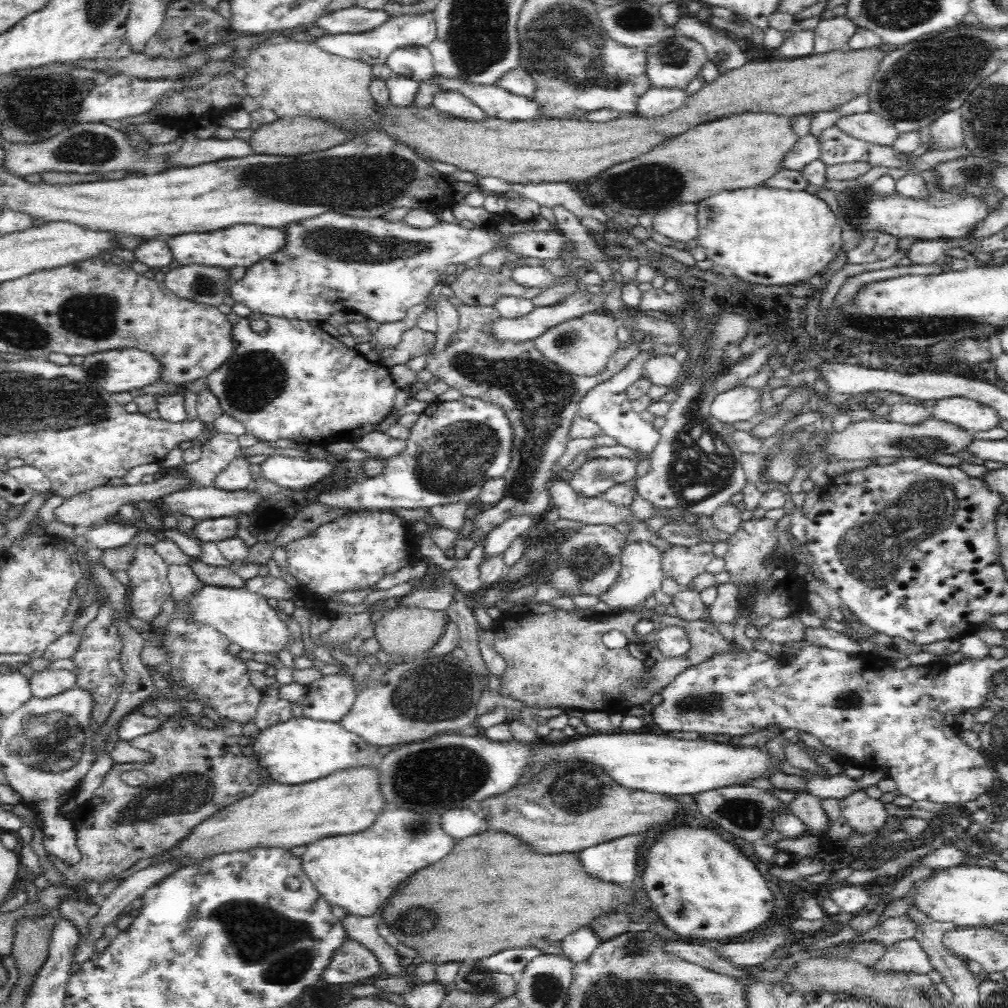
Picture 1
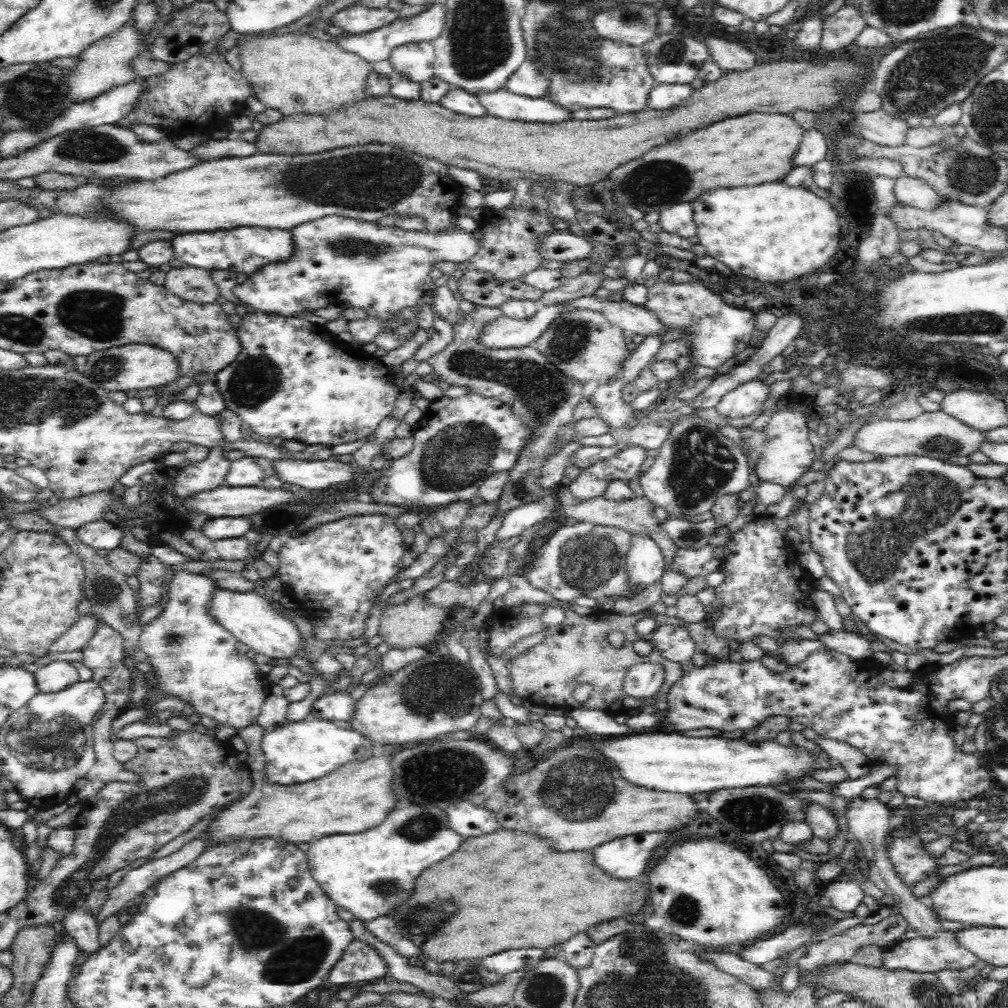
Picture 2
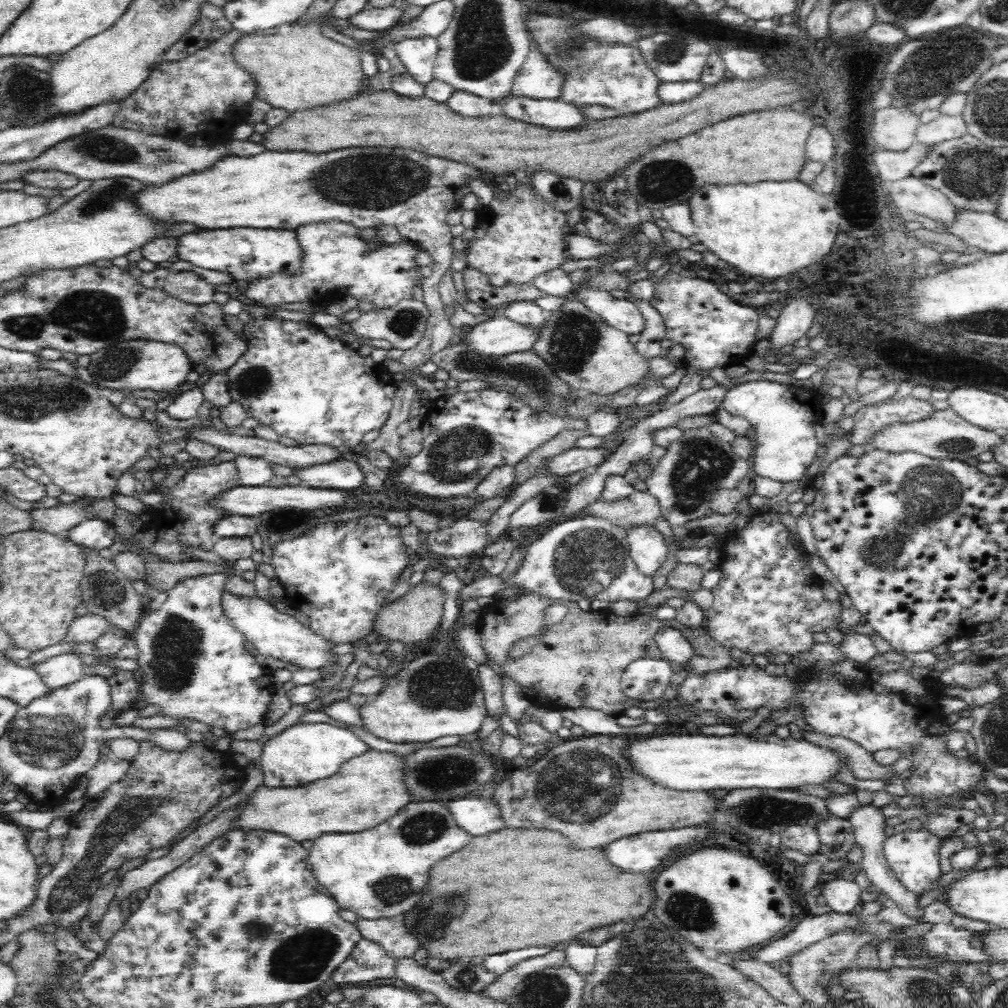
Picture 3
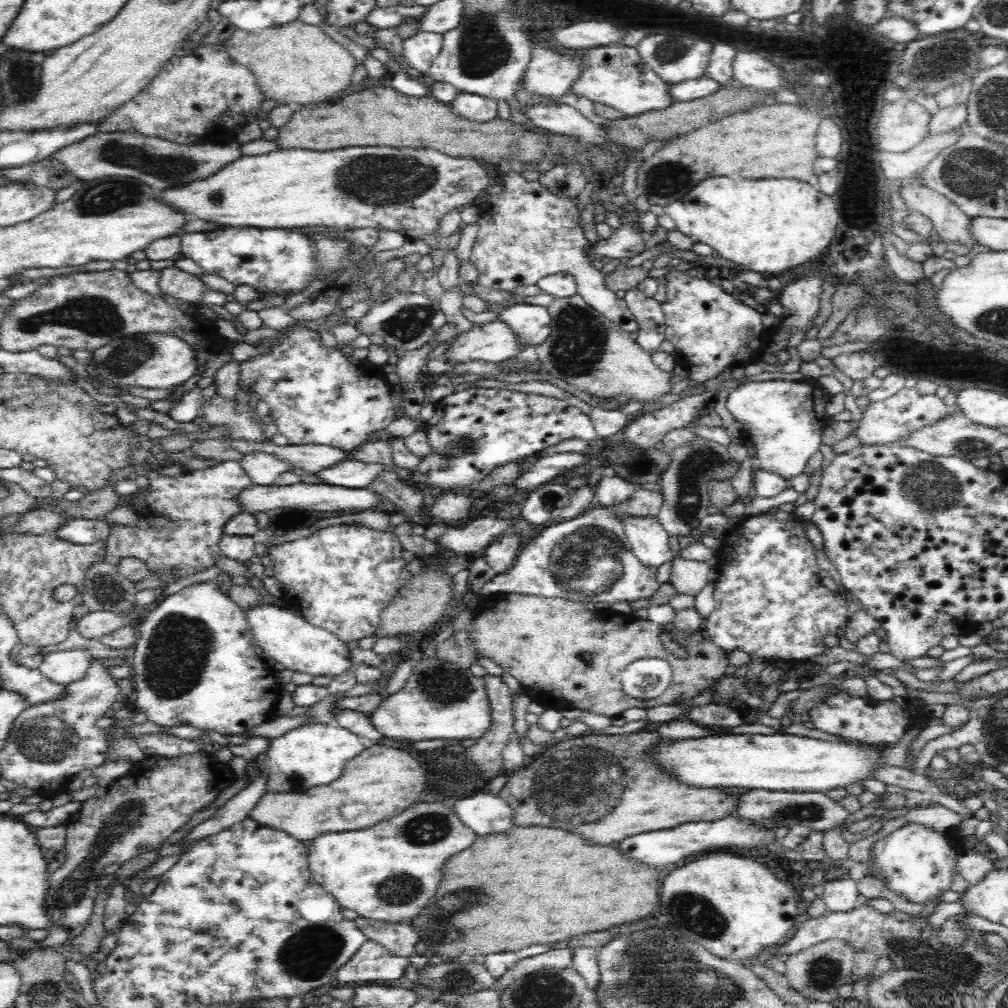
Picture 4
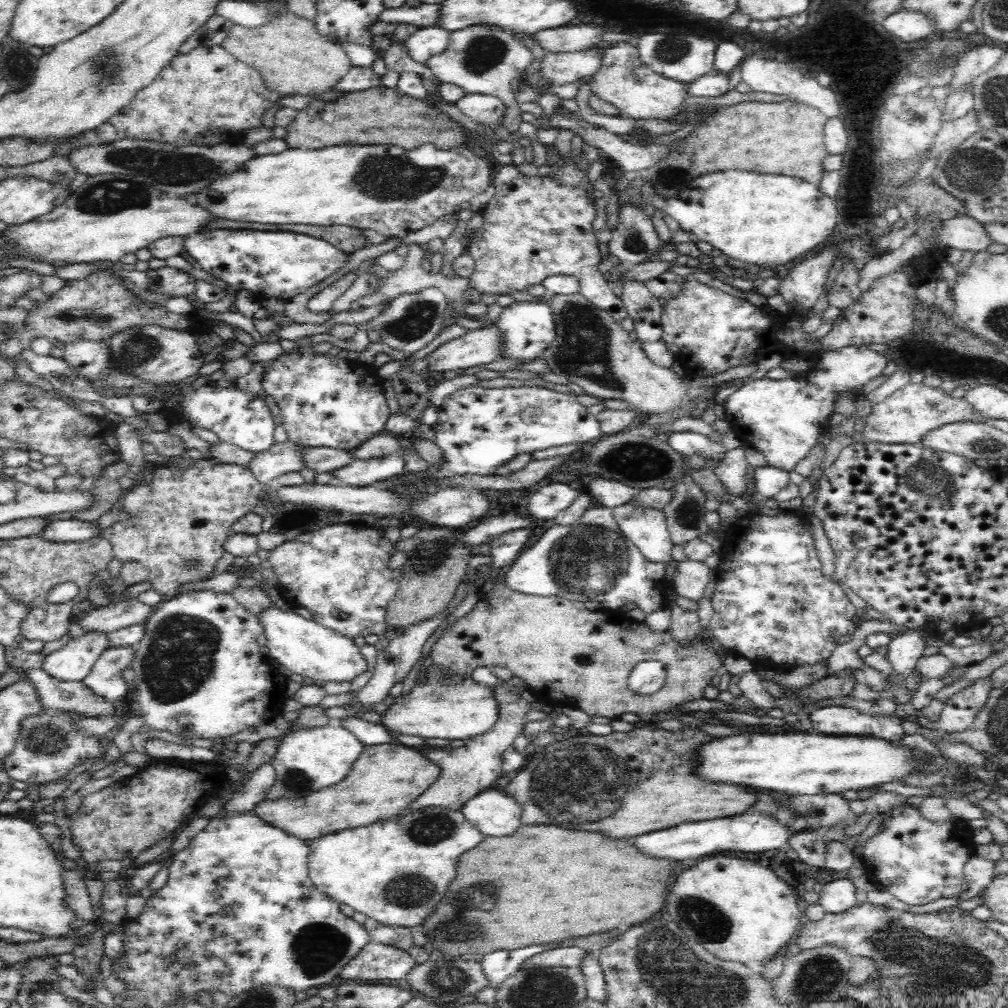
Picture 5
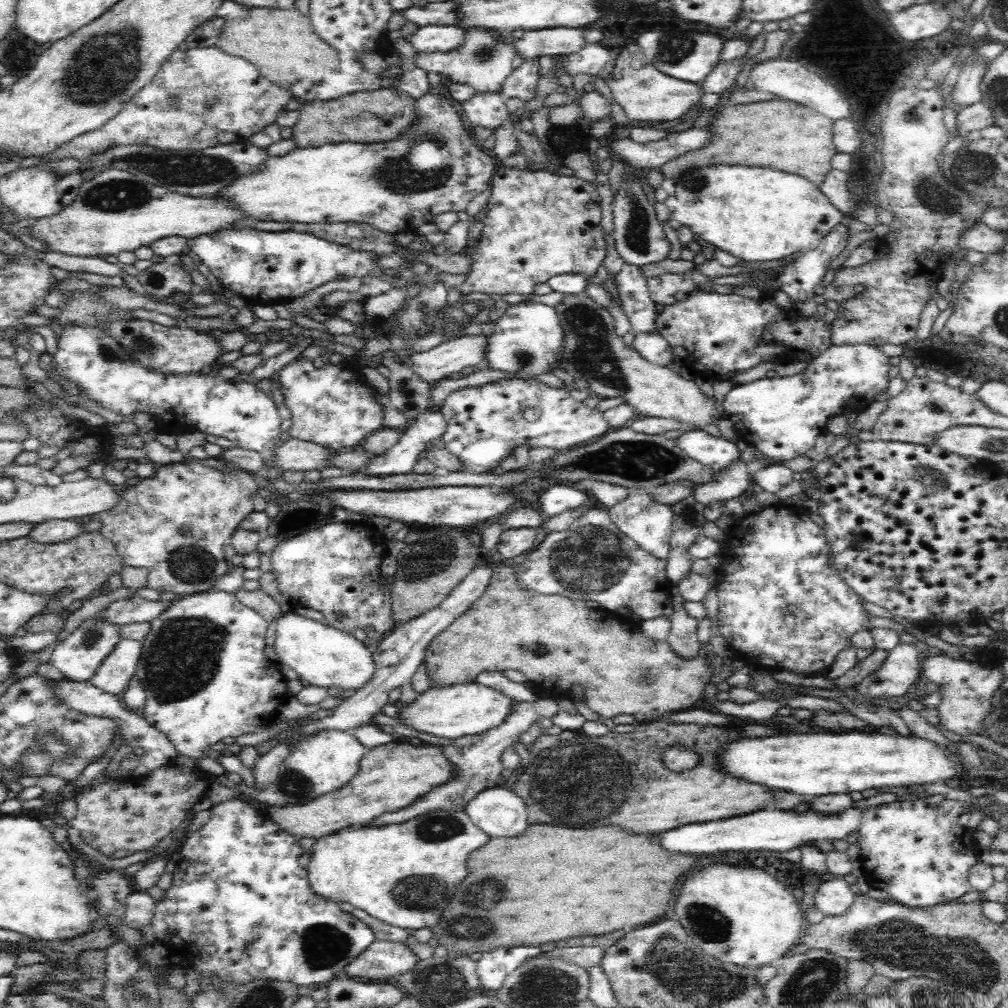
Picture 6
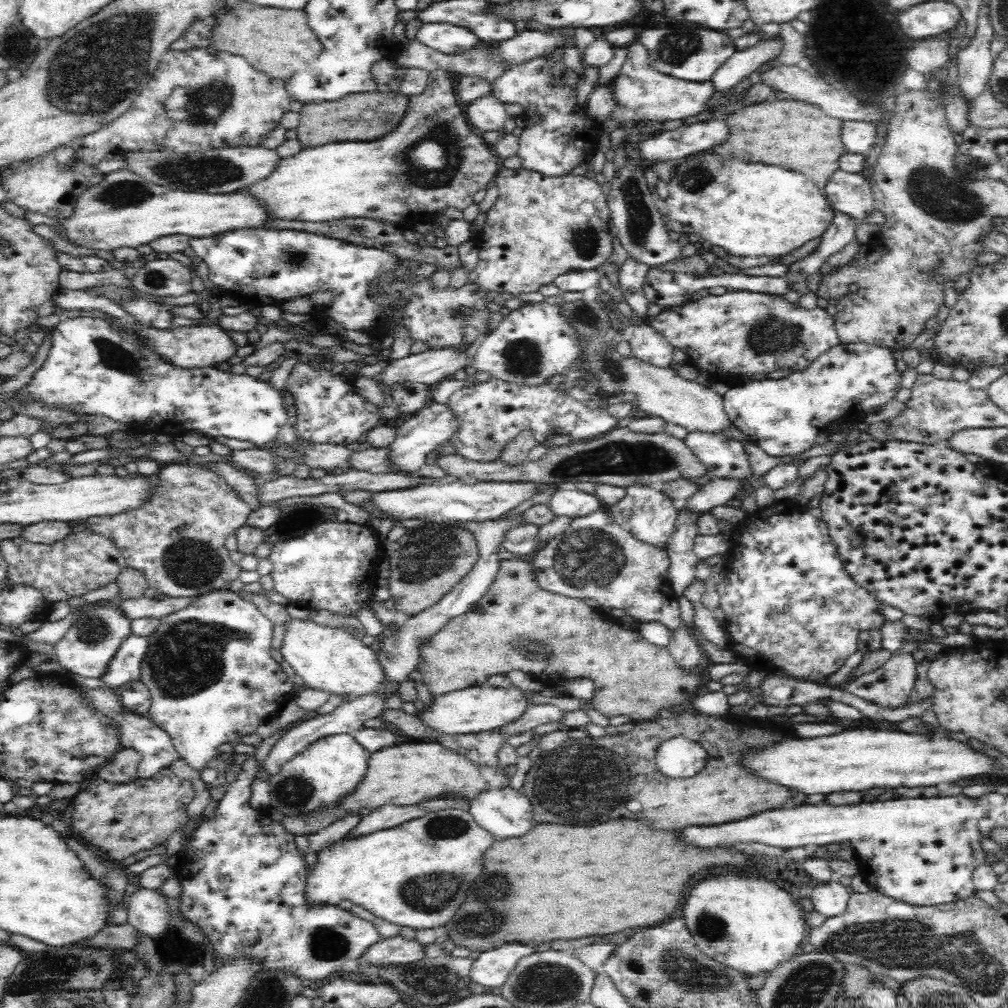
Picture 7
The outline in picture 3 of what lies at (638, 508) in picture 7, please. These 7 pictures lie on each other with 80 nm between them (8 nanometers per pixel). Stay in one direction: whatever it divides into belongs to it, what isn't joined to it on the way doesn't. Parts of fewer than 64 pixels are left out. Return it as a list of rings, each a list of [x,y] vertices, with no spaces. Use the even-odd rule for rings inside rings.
[[[650,525],[636,526],[627,532],[629,558],[633,561],[633,565],[637,566],[637,570],[643,576],[654,578],[656,572],[668,560],[665,538]]]

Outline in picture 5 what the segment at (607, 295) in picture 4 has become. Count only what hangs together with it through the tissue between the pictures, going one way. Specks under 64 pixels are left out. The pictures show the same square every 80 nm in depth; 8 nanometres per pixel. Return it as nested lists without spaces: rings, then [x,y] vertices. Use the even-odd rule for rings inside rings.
[[[510,163],[500,168],[494,176],[496,192],[480,214],[483,224],[472,239],[469,246],[469,255],[474,259],[475,269],[471,273],[469,286],[476,288],[483,294],[508,294],[509,292],[522,292],[528,287],[540,284],[548,276],[558,274],[572,275],[578,281],[579,293],[600,311],[609,313],[612,318],[628,332],[635,329],[635,324],[621,297],[614,295],[611,283],[604,279],[602,273],[596,268],[600,261],[599,242],[592,234],[590,222],[594,220],[594,206],[584,190],[584,186],[562,187],[552,181],[552,177],[531,177],[518,171]],[[582,214],[588,222],[582,224]]]

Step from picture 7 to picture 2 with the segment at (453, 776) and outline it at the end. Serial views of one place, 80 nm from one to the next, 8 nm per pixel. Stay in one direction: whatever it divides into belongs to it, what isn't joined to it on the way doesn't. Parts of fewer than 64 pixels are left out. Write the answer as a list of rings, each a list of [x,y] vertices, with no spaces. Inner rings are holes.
[[[254,723],[236,732],[246,745],[248,754],[245,764],[251,772],[254,788],[243,799],[230,803],[216,813],[207,824],[200,834],[202,839],[206,839],[206,848],[240,839],[270,837],[298,844],[311,843],[323,836],[358,834],[378,826],[386,814],[396,808],[391,786],[390,756],[384,752],[377,752],[363,761],[350,761],[310,783],[294,786],[270,783],[265,770],[264,752],[260,747],[264,730]]]

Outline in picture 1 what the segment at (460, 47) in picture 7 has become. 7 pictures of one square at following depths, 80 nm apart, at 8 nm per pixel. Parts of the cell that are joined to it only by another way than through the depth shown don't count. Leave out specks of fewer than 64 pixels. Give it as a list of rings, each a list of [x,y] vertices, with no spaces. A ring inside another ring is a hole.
[[[422,46],[394,50],[385,65],[387,74],[402,75],[416,83],[430,79],[435,72],[429,48]]]

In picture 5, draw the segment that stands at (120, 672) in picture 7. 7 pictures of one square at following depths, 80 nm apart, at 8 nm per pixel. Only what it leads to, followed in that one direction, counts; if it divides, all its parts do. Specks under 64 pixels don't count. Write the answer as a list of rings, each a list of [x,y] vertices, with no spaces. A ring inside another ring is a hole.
[[[132,646],[107,649],[98,656],[89,674],[80,683],[101,696],[106,703],[114,704],[116,700],[129,694],[130,687],[122,679],[120,672],[131,666],[133,658]]]

